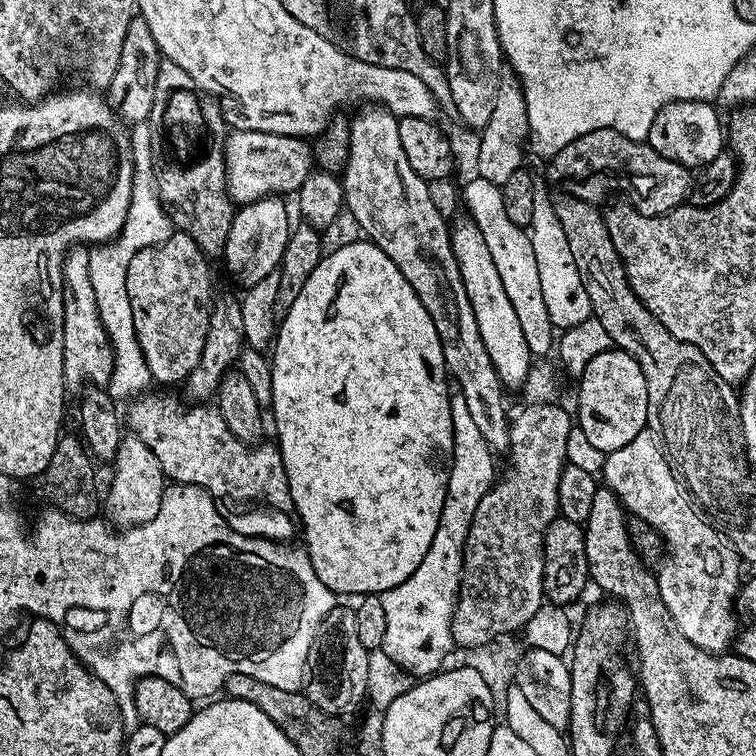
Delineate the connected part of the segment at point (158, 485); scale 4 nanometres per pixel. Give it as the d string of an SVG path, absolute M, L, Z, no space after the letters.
M125 435L118 446L114 467L116 469L112 472L112 485L109 486L108 492L106 488L107 523L123 530L150 522L150 518L154 518L154 514L158 514L162 506L166 487L166 477L158 458L154 458L154 450L150 450L150 446L142 442L142 438Z

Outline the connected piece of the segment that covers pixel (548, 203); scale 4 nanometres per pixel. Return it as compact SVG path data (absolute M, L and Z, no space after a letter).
M538 182L534 186L534 218L530 235L534 246L534 259L538 261L538 279L542 285L542 299L546 302L546 314L550 314L553 329L563 330L578 326L578 322L593 319L590 297L582 284L578 269L570 254L566 233L552 205L553 197L548 194L549 185Z

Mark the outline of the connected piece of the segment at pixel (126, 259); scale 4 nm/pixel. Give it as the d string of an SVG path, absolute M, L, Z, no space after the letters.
M145 134L141 140L135 141L134 159L136 173L130 198L130 210L126 214L124 229L117 234L115 240L93 247L88 253L90 282L94 282L94 298L98 298L98 314L102 318L102 326L112 343L112 357L114 358L114 366L106 385L106 391L117 402L127 401L133 395L131 394L132 384L138 383L139 380L146 382L152 380L136 337L136 331L132 329L130 298L126 294L126 270L130 266L130 258L134 258L134 254L138 254L140 248L149 248L166 242L166 238L170 238L174 231L172 219L160 200L160 188L156 185L156 166L151 135Z

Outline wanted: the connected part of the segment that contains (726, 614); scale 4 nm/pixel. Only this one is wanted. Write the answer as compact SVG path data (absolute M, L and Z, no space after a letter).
M655 427L642 429L631 442L605 455L602 480L631 515L645 519L660 532L666 555L656 572L656 581L678 630L694 646L724 654L734 640L732 604L734 608L742 583L742 561L727 539L699 516L697 505L678 479L663 446Z

